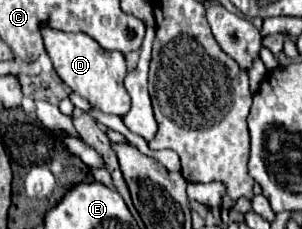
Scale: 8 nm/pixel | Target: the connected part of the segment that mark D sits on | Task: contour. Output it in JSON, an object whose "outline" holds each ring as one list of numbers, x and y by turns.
{"outline":[[44,27,42,37,58,77,74,93,84,97,94,109,102,113,124,117,130,111,130,95,124,89,124,77,128,71,126,71,126,59,122,53,104,51,86,33,62,33,62,31]]}

